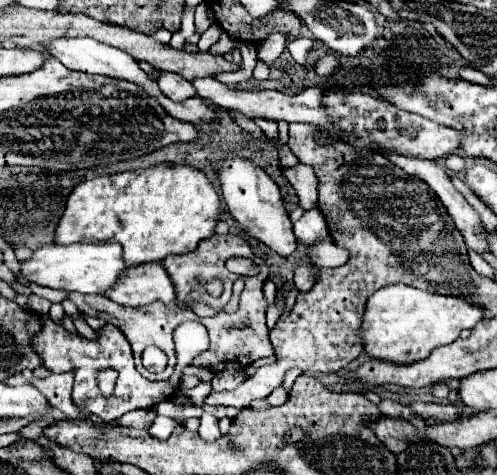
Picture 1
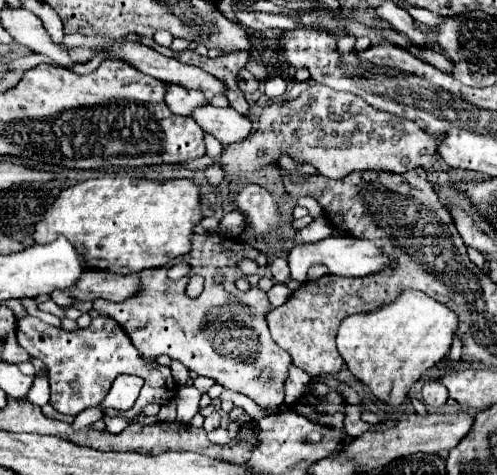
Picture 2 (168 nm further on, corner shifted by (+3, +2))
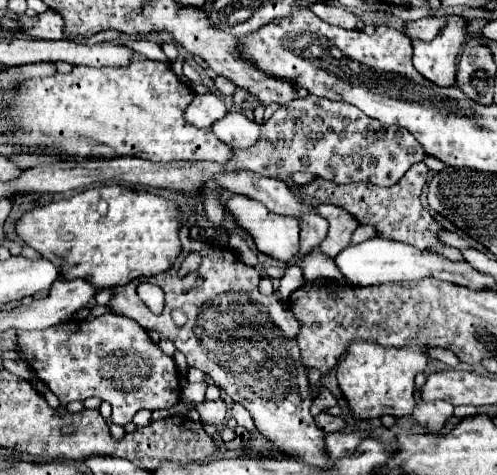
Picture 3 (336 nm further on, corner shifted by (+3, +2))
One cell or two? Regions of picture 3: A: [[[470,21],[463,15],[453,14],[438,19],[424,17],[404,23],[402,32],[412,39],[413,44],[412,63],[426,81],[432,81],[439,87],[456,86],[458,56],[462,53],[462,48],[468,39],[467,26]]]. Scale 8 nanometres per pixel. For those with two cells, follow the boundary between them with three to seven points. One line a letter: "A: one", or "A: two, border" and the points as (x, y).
A: two, border (448, 16), (440, 30), (430, 41), (412, 41)

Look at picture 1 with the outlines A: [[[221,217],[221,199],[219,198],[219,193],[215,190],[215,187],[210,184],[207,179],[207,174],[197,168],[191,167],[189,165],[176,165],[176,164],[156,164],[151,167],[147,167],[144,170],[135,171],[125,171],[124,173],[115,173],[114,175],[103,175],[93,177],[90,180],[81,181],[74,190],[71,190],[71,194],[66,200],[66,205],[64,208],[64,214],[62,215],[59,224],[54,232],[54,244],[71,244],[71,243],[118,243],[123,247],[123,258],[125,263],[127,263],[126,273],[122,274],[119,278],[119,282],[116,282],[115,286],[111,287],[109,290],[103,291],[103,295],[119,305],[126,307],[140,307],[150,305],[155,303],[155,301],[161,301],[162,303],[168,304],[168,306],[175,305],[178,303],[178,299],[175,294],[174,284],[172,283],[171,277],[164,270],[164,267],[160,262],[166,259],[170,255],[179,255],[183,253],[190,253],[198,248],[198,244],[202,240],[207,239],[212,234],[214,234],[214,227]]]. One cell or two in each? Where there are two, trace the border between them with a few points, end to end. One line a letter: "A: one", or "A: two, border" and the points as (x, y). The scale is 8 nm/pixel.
A: two, border (159, 262), (144, 262), (127, 268)

